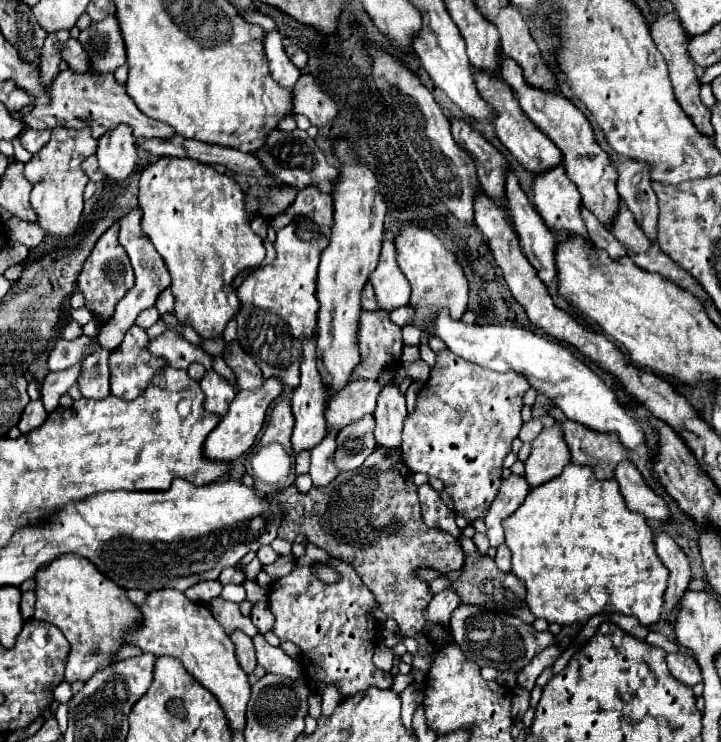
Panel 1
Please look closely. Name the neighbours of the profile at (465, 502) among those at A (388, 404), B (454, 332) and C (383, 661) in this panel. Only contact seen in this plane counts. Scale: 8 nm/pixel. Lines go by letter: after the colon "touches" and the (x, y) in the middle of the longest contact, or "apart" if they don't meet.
A: touches (401, 431)
B: touches (489, 368)
C: apart

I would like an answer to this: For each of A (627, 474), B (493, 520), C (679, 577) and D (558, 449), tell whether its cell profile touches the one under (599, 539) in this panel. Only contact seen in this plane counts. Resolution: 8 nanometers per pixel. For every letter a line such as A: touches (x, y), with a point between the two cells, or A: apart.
A: touches (625, 502)
B: touches (512, 514)
C: touches (663, 566)
D: touches (552, 478)

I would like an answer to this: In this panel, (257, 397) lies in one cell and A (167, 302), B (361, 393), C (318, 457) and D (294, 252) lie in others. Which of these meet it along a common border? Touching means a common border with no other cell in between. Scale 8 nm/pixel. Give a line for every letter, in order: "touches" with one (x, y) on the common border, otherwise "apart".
A: apart
B: apart
C: apart
D: touches (277, 378)

